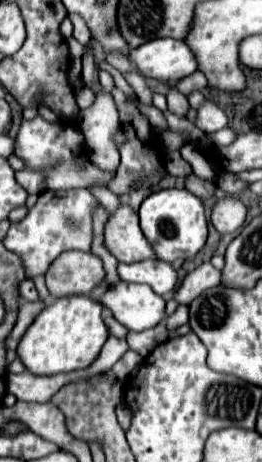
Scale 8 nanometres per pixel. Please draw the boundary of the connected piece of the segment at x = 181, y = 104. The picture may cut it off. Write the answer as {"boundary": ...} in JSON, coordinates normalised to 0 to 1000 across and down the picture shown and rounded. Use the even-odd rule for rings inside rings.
{"boundary":[[[649,188],[634,214],[641,214],[641,236],[649,236],[656,245],[672,245],[672,249],[710,249],[710,240],[718,240],[718,232],[725,232],[710,206],[695,206],[672,188]]]}

